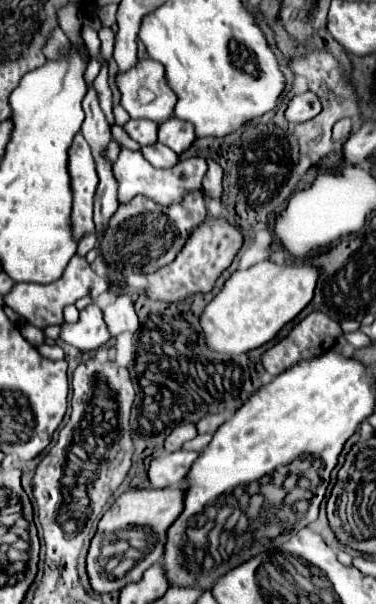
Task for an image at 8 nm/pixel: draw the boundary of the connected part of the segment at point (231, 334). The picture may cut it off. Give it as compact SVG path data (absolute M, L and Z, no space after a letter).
M260 262L246 270L236 270L200 318L208 346L224 354L244 354L266 344L282 326L294 320L310 304L318 276L318 266L290 266L274 262Z

